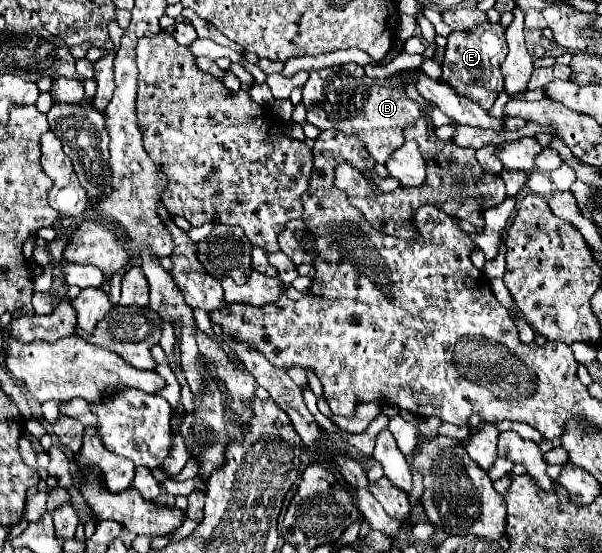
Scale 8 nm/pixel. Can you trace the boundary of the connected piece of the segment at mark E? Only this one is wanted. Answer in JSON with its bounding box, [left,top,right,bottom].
[443,23,507,109]

